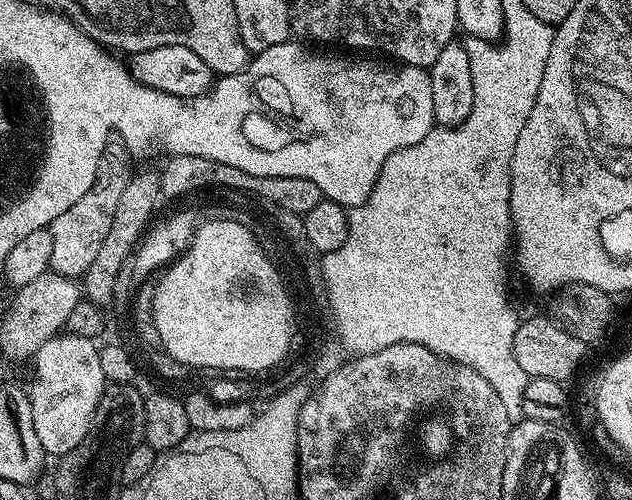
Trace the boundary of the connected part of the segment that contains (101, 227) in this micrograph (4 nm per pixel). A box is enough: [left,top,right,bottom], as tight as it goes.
[50,141,132,279]

